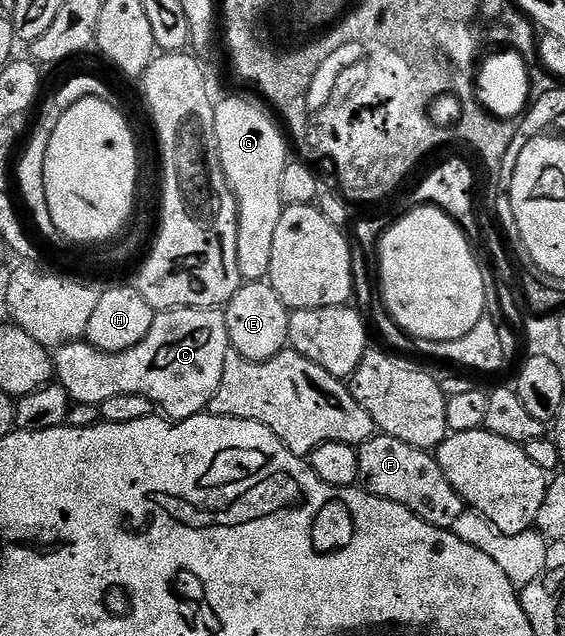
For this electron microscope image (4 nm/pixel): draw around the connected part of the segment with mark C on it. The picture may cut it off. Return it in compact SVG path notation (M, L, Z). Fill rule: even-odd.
M220 308L174 309L162 312L145 339L127 352L103 353L85 341L64 345L55 355L55 375L76 404L97 407L119 397L139 396L157 403L168 420L179 422L210 408L230 351L225 314Z

